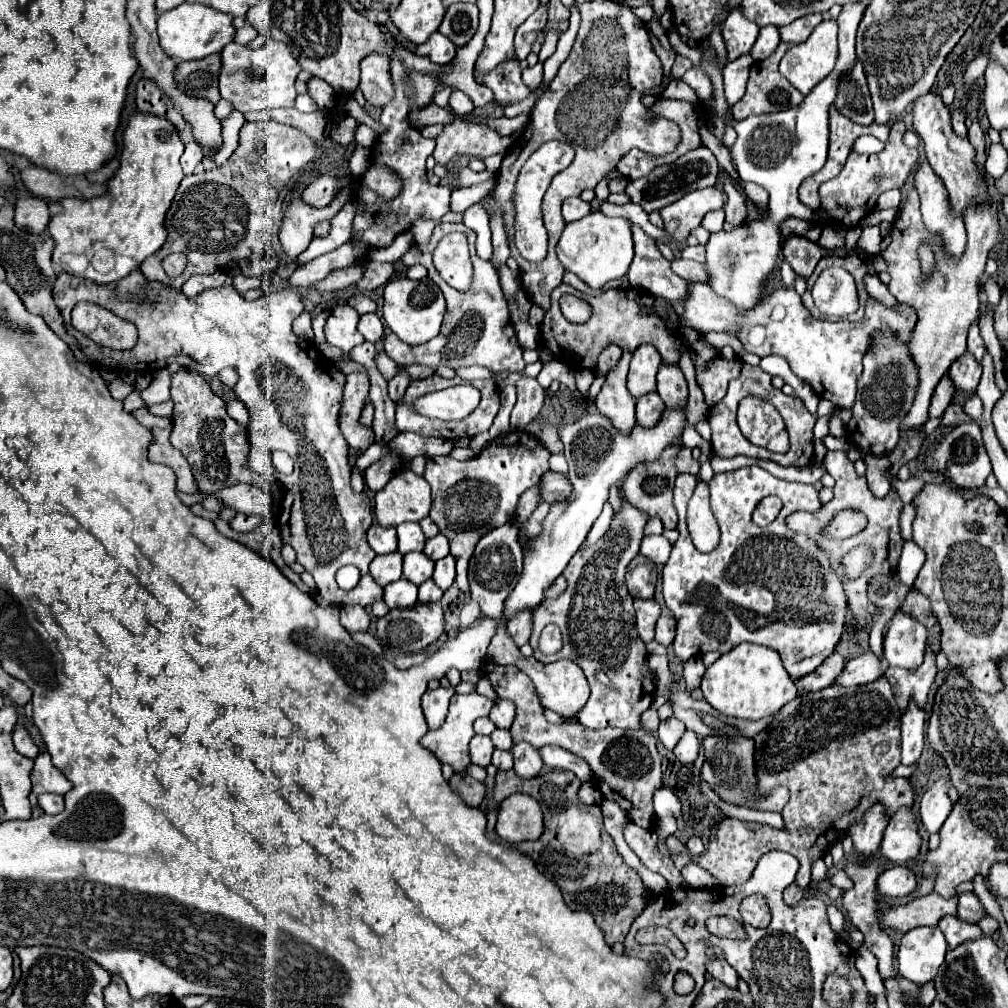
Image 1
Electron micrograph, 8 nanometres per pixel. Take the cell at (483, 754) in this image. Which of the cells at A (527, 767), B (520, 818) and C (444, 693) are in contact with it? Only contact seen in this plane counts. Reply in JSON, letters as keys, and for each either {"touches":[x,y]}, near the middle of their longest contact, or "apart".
{"A":"apart","B":"apart","C":"apart"}

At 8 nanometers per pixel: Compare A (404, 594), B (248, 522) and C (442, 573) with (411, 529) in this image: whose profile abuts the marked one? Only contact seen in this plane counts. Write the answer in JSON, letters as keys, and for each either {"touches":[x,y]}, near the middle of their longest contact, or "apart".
{"A":"apart","B":"apart","C":"apart"}

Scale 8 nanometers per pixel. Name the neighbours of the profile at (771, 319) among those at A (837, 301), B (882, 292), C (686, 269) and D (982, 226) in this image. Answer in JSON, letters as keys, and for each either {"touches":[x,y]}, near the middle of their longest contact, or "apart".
{"A":{"touches":[835,319]},"B":{"touches":[882,302]},"C":{"touches":[699,281]},"D":{"touches":[916,314]}}

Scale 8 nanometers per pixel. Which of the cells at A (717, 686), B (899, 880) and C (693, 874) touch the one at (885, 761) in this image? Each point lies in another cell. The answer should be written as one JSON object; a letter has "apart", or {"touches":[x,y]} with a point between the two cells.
{"A":{"touches":[787,702]},"B":"apart","C":{"touches":[708,872]}}

